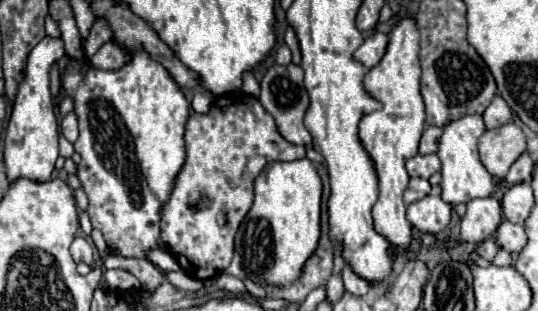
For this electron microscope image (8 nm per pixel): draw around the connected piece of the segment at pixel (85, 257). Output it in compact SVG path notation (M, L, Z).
M75 238L71 244L71 256L75 262L93 264L93 244L87 238Z

